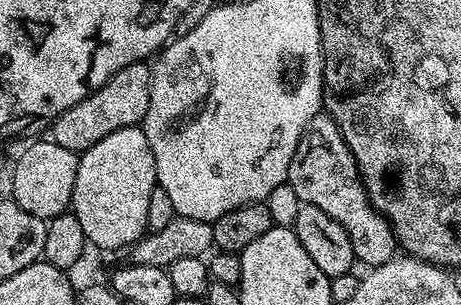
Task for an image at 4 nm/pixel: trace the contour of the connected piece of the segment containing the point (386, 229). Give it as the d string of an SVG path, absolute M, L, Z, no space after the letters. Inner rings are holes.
M320 111L313 119L309 119L305 131L299 137L297 151L293 151L293 163L289 163L286 182L293 187L302 204L321 207L321 211L325 211L325 215L329 215L329 219L337 219L337 223L341 223L341 227L345 227L349 239L353 243L355 260L360 266L374 267L385 263L390 257L396 256L397 242L393 227L371 205L363 186L363 180L359 178L357 163L341 135L337 123L326 111Z

